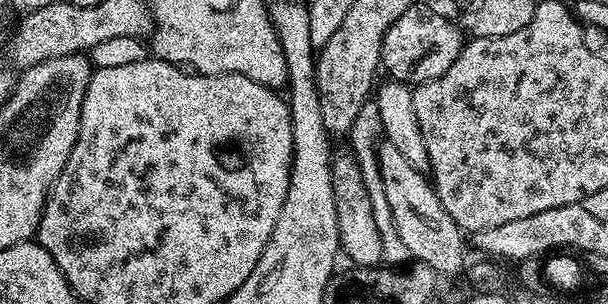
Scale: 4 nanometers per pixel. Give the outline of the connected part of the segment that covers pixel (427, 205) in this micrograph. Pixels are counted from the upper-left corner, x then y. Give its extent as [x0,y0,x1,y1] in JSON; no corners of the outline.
[376,139,468,278]

